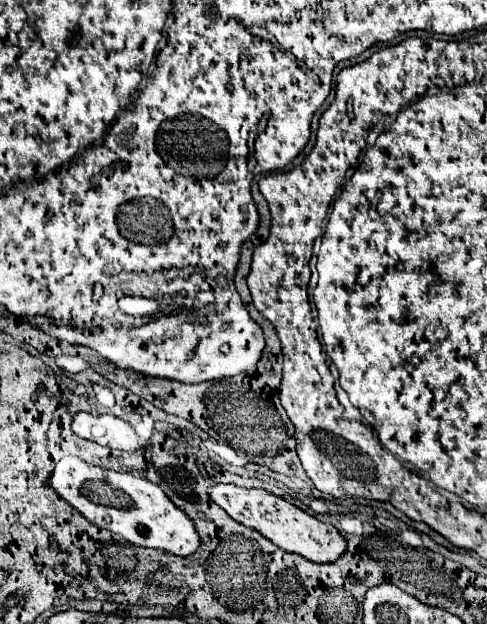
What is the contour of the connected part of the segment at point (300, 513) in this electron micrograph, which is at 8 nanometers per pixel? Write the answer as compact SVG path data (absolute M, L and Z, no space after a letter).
M217 483L217 485L209 487L209 497L213 503L217 503L221 509L225 509L227 515L231 519L235 519L237 523L259 531L269 541L273 541L279 549L297 553L309 561L331 563L335 559L339 559L339 555L343 555L343 551L347 547L347 541L341 537L341 533L331 523L323 523L323 521L311 517L307 511L287 503L283 497L273 495L265 489L245 489L245 487L237 487L237 485Z

